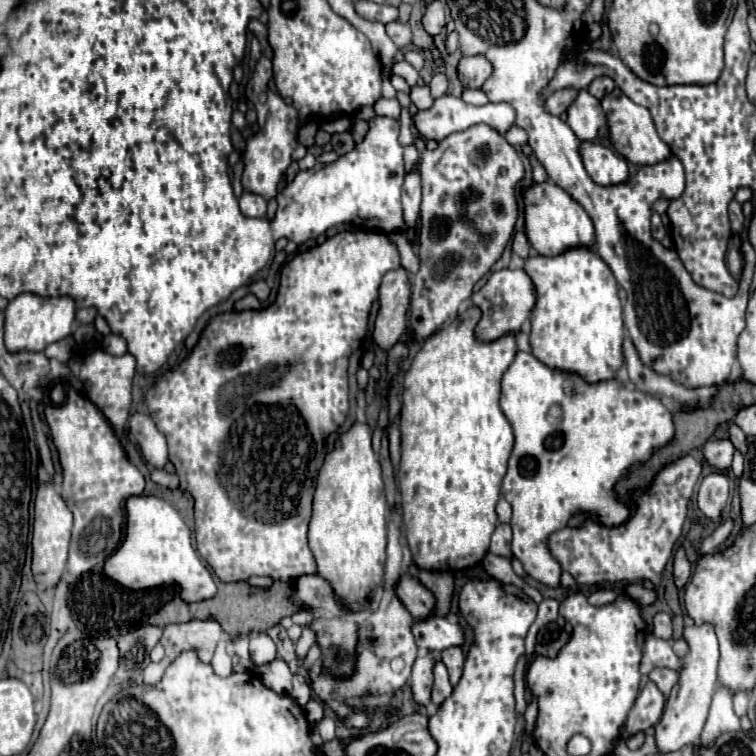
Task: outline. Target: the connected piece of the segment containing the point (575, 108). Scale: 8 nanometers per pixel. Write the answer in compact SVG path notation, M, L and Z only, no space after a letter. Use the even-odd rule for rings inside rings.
M580 90L574 102L568 106L566 122L580 140L596 140L598 130L606 126L606 116L602 112L600 100L588 94L588 90Z

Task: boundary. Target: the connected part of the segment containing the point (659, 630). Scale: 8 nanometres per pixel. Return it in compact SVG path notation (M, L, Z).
M658 612L654 616L654 636L664 638L664 640L672 640L672 620L666 612Z

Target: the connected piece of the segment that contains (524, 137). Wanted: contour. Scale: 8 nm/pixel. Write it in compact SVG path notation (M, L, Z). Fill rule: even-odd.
M512 126L508 132L506 132L506 136L504 136L512 146L524 146L526 142L528 142L528 134L522 130L522 128L518 128L518 126Z

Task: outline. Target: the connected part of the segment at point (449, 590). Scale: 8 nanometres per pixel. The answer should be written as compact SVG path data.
M412 564L412 574L436 596L436 616L448 616L454 596L454 576L450 572L426 572Z

